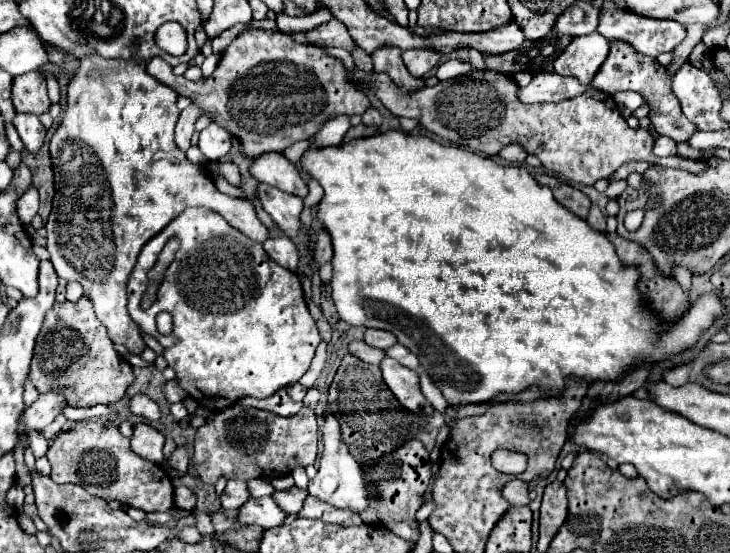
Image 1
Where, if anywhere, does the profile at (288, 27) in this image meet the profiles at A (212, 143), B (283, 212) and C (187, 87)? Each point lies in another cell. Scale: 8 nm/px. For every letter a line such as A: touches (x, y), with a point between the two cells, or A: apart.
A: apart
B: apart
C: touches (283, 32)

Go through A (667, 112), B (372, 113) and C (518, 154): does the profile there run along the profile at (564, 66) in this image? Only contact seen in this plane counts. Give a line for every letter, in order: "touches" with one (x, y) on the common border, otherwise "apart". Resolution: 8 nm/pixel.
A: touches (601, 64)
B: apart
C: apart

